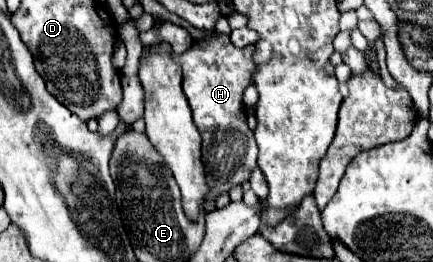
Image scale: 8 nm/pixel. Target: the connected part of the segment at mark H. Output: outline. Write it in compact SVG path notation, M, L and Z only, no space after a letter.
M213 32L207 38L195 40L193 46L181 56L175 56L183 70L183 92L189 100L193 122L203 136L203 164L209 182L207 212L215 210L215 198L221 192L249 180L253 168L257 166L257 144L247 126L241 100L245 88L253 82L253 52L255 46L235 48L229 36Z

